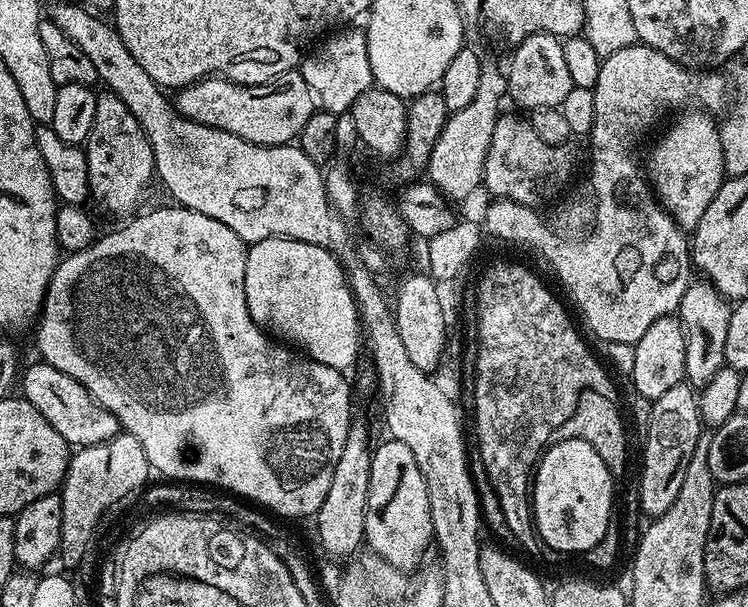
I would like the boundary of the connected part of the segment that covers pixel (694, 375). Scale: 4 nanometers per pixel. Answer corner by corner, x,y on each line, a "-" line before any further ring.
693,282
689,284
686,294
682,294
682,302
678,309
678,319
684,328
684,337
686,338
686,370
684,375
687,383
697,390
705,388
710,382
710,378
714,378
714,374
718,374
718,370
725,367
726,329
730,326
731,313
732,308
729,301
720,295
720,291
713,284

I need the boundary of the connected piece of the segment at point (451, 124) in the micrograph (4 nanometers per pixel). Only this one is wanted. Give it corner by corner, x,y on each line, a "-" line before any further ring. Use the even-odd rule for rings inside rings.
488,58
481,59
482,78
478,82
478,90
474,93
474,102
461,112
449,115
442,126
442,134
434,144
434,150
426,165
427,179
431,181
449,201
464,200
477,187
484,183
484,167
486,154
490,150
490,138
494,138
496,120
502,115
500,99
508,96
507,75

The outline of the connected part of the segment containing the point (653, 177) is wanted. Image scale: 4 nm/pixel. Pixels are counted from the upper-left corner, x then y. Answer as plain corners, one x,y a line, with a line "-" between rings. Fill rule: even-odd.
703,110
681,111
659,133
660,141
646,156
646,175
656,199
676,219
678,227
685,230
696,229
702,214
706,214
706,206
710,206
726,179
720,130
717,121
712,120
715,119

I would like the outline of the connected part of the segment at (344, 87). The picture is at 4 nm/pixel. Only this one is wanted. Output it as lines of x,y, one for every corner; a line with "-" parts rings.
356,26
339,29
336,33
325,37
316,46
318,47
316,50
311,49
301,59
299,71
303,74
303,81
310,88
312,105
317,111
330,112
337,116
343,115
342,112
351,111
353,103
366,89
373,87
374,78
370,68
368,35
361,27
360,29
352,27

